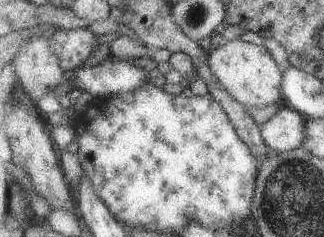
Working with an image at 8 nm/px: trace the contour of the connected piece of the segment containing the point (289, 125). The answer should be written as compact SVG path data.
M286 105L262 124L262 136L272 150L278 152L303 148L306 140L306 118L301 112Z

